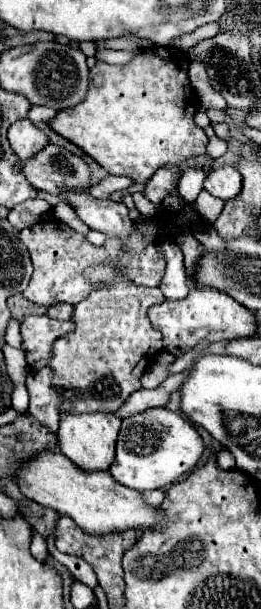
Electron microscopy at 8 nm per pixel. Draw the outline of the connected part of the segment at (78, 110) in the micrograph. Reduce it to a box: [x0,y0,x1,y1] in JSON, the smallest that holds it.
[49,47,209,183]

